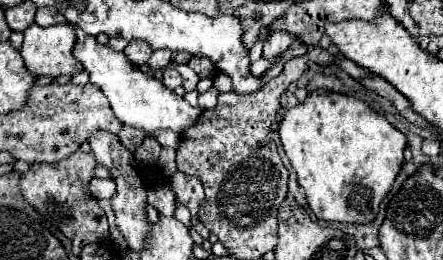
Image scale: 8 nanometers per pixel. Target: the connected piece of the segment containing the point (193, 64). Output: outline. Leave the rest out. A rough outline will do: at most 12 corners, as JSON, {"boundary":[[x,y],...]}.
{"boundary":[[191,57],[188,66],[200,76],[210,78],[214,66],[208,58]]}

